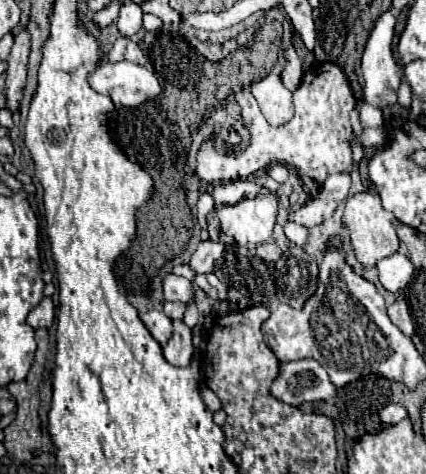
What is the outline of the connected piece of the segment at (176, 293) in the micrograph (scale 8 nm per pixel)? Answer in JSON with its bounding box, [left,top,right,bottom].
[163,274,193,304]

